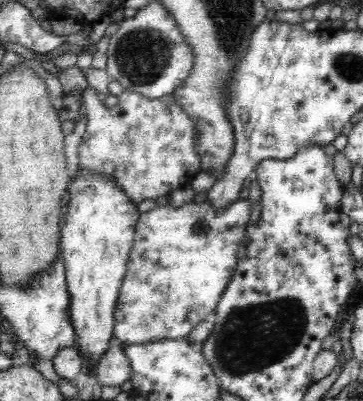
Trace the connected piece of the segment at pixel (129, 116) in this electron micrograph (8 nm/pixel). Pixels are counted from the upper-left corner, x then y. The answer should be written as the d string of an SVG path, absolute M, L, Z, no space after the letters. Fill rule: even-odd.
M87 87L82 91L82 109L86 115L87 123L85 132L81 137L81 141L78 145L78 159L79 159L79 169L85 170L86 173L105 173L106 176L111 176L115 180L115 185L117 185L124 193L127 195L127 199L131 200L131 203L137 206L141 204L143 200L157 200L160 196L168 196L174 190L178 188L190 185L194 177L200 172L201 168L201 158L198 156L197 151L197 122L193 120L182 109L182 106L177 103L177 99L173 96L163 96L159 99L143 97L138 92L133 91L123 91L122 94L115 98L113 101L105 104L99 102L98 93L92 87Z

